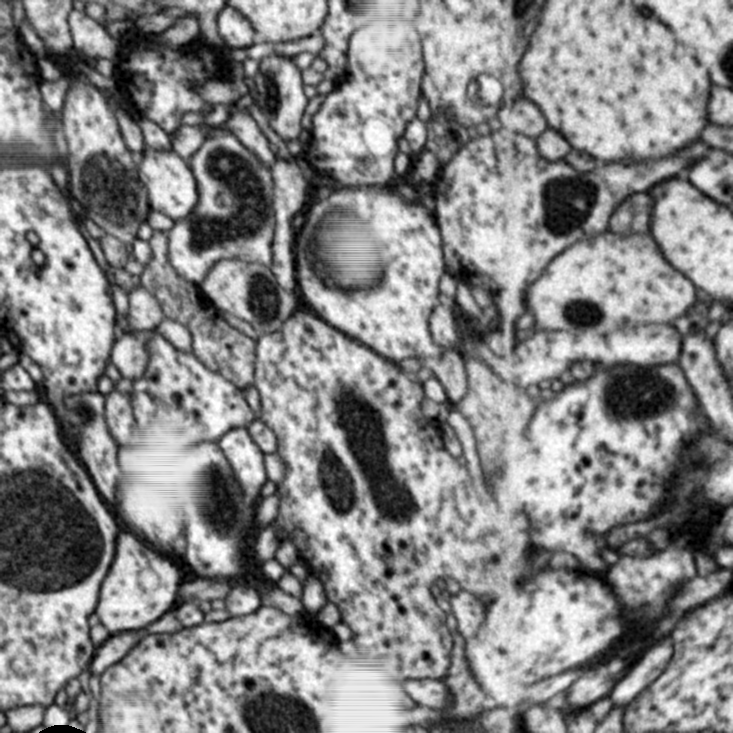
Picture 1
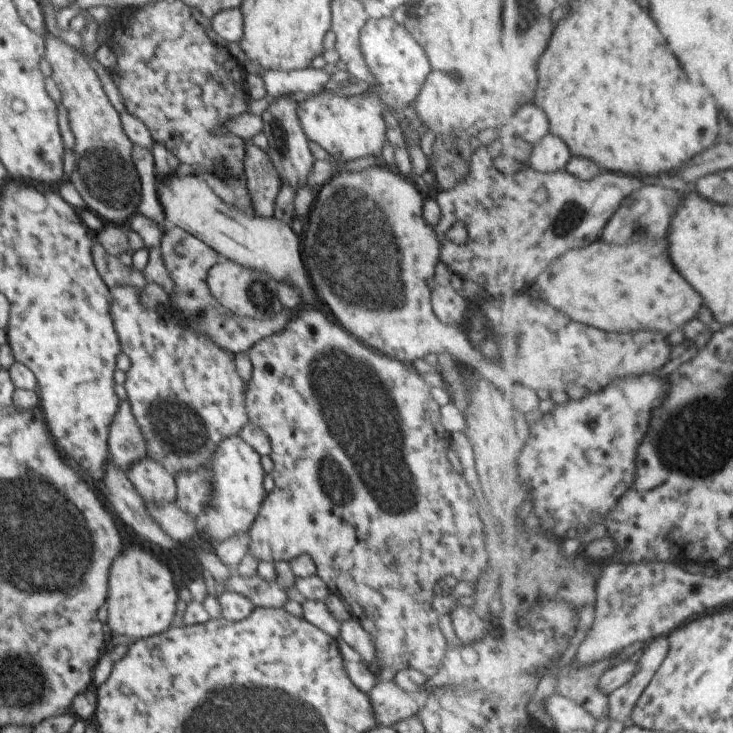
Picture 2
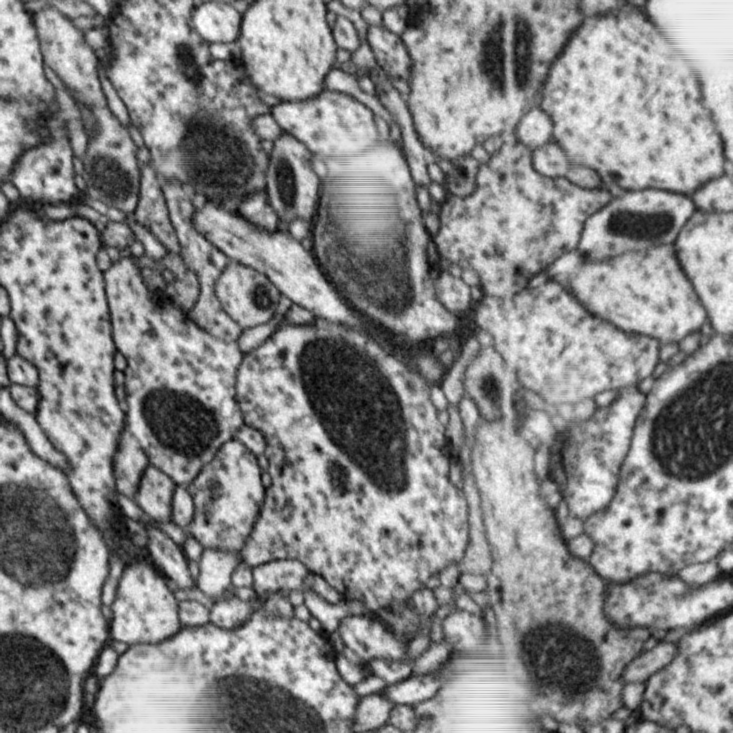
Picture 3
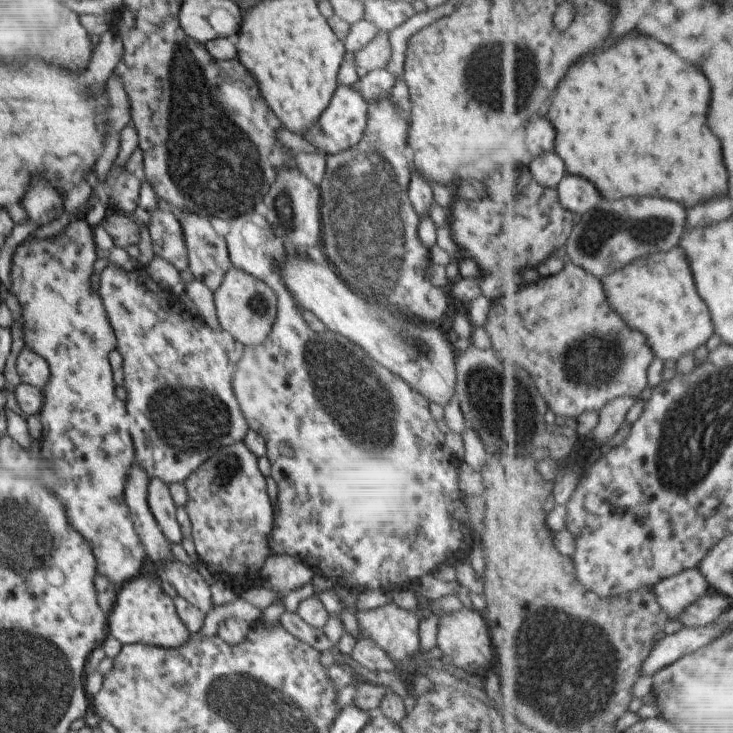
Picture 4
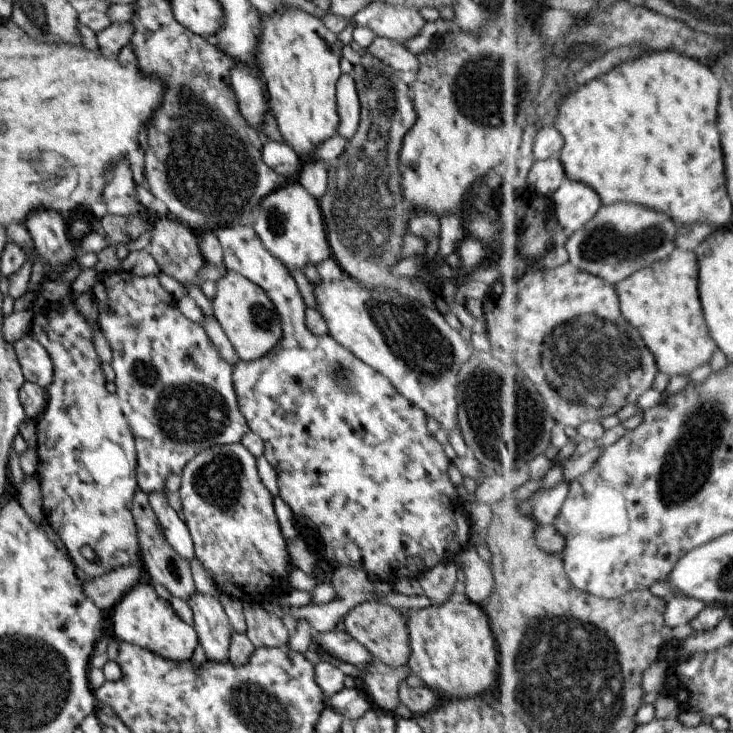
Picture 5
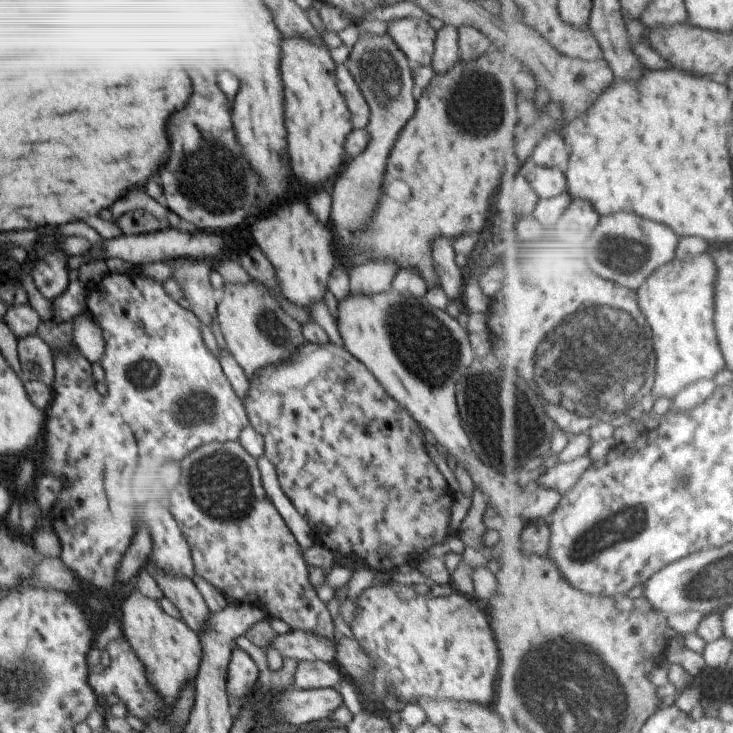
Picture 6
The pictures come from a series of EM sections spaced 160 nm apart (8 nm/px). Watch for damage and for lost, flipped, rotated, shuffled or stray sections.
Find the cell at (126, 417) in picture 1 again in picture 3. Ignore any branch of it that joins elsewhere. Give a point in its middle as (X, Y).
(130, 462)

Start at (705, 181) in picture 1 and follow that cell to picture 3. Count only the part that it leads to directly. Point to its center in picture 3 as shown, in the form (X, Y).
(727, 194)

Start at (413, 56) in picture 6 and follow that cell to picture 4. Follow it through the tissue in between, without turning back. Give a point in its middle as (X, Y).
(385, 15)

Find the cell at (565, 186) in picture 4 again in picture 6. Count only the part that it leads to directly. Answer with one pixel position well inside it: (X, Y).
(578, 223)

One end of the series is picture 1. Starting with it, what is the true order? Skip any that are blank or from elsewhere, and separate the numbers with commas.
1, 2, 3, 4, 5, 6

